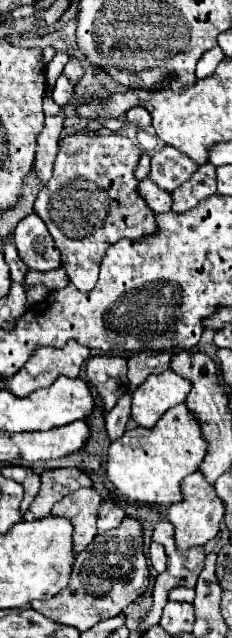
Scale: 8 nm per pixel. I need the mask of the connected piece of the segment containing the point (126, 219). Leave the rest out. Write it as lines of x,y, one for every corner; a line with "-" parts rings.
72,134
60,140
60,148
54,160
54,174
46,188
38,194
34,202
34,212
44,220
48,232
52,234
60,254
62,254
62,268
66,270
70,282
80,292
90,292
98,280
98,268
106,254
106,250
122,238
138,240
142,234
156,232
154,212
144,204
138,196
136,186
138,180
132,176
140,160
140,148
124,136
108,134
108,136
86,136
86,134

